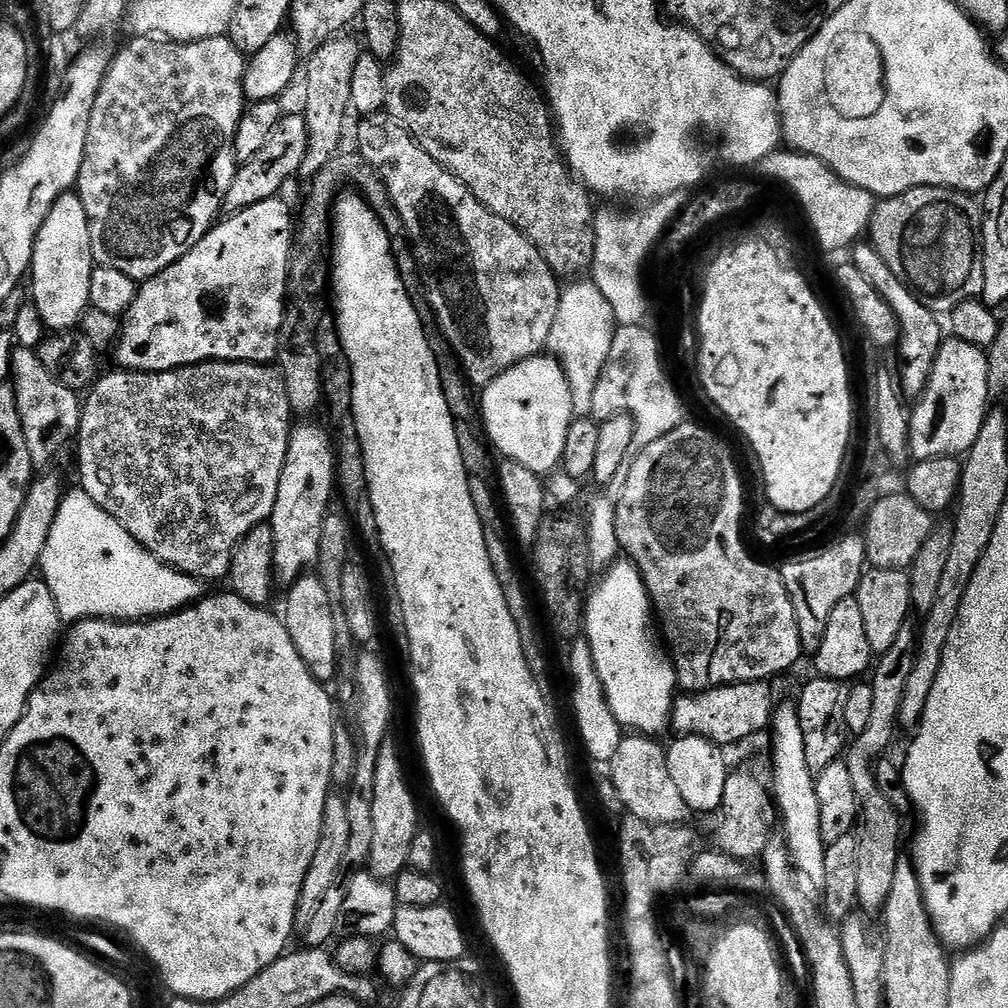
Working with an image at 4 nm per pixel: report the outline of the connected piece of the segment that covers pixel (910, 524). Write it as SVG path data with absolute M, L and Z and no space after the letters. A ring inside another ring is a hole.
M907 494L884 497L870 510L866 523L862 528L864 538L864 555L872 568L911 569L914 558L918 558L918 550L930 538L934 527L933 513Z

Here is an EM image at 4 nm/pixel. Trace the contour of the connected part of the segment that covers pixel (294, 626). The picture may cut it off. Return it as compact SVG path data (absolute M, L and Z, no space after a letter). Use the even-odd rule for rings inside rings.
M304 574L287 589L282 619L294 642L299 656L307 663L313 677L320 683L330 684L336 674L336 635L334 634L333 615L325 589L316 574Z

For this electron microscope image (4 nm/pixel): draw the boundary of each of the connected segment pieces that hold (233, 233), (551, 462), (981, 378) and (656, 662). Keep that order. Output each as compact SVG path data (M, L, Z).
M273 198L266 202L258 202L249 208L241 208L239 212L233 212L227 218L221 219L212 225L202 242L194 246L178 262L174 262L166 270L139 285L134 302L129 306L122 317L120 335L114 345L116 360L121 369L130 372L169 372L175 368L185 368L195 364L206 364L210 360L229 360L230 362L242 362L243 364L267 364L271 365L279 354L279 332L282 330L286 319L286 297L288 296L288 262L292 258L292 238L294 235L294 212L283 204L283 199Z
M551 354L532 356L518 366L506 370L494 382L482 390L482 419L484 431L488 433L491 447L505 460L513 460L526 470L537 474L551 474L561 467L560 459L564 456L564 447L568 444L568 427L572 424L572 388L564 373L564 367Z
M955 338L943 341L936 355L928 385L910 408L909 450L913 461L939 456L963 457L972 451L990 415L988 353L970 342Z
M626 558L617 559L604 573L604 578L591 589L591 592L587 595L585 601L585 615L584 615L584 636L591 646L591 652L595 664L595 668L600 676L602 686L604 688L606 702L609 703L610 710L613 711L614 718L617 719L620 726L624 730L631 730L636 734L656 734L654 732L660 732L663 728L667 729L670 724L670 717L672 714L672 701L676 699L678 695L678 685L676 682L676 668L672 664L669 653L662 645L661 637L659 636L655 621L654 621L654 609L649 598L648 591L645 588L645 582L641 578L641 574L632 562Z

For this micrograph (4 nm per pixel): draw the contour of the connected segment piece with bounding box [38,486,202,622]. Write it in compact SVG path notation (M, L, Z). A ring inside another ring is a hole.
M79 486L73 488L73 492L71 489L61 502L58 514L54 518L54 526L50 526L50 538L46 538L46 550L42 550L38 569L50 594L54 594L54 602L60 611L61 621L151 620L158 616L168 616L171 612L178 612L201 599L201 581L154 558L114 517L99 508L90 498L90 494L86 494Z

